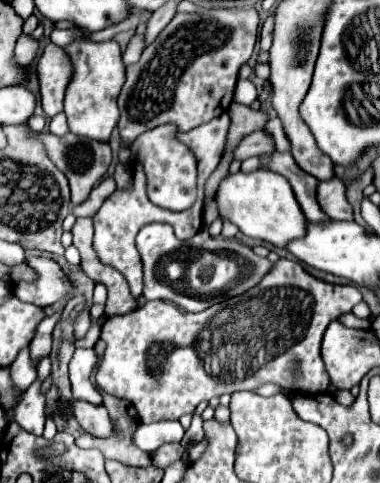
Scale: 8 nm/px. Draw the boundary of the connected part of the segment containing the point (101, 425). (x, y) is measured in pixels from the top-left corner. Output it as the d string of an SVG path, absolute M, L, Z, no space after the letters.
M74 402L74 416L80 422L80 426L98 438L110 438L114 434L112 420L108 416L108 410L104 406L92 406L88 402Z

